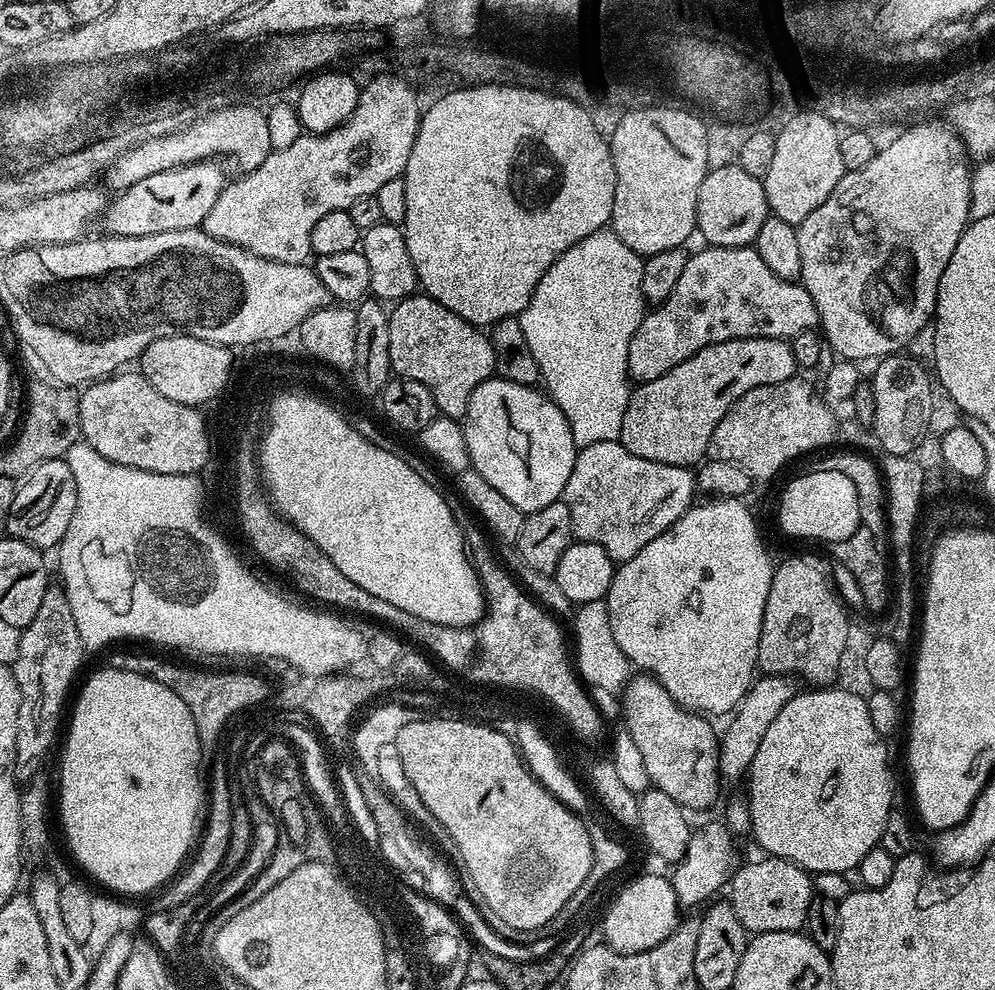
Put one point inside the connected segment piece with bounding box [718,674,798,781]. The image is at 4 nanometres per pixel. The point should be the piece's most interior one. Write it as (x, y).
(751, 717)

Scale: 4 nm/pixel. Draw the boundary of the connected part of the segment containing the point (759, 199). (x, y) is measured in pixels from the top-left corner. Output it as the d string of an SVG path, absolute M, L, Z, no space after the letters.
M737 163L708 171L704 176L698 190L696 226L699 235L704 235L711 247L746 248L755 245L758 230L762 230L762 222L766 222L769 215L761 177L746 174Z

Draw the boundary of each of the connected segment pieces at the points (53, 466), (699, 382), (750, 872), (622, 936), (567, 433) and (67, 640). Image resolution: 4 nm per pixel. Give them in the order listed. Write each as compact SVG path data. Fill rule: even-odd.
M67 459L42 462L42 466L35 468L7 501L8 517L4 520L7 535L41 550L55 549L70 526L70 518L74 518L77 502L78 490Z
M755 336L706 346L698 350L696 356L674 366L674 370L662 374L662 378L654 378L650 382L640 384L637 392L635 389L629 395L626 414L622 418L619 441L626 450L630 451L630 454L635 454L638 458L650 458L654 462L663 464L699 465L709 455L707 452L710 452L712 435L718 422L722 422L730 406L734 406L734 402L738 402L742 394L758 386L786 382L790 377L797 375L797 372L794 350L788 340Z
M763 859L753 864L741 863L732 873L727 899L734 914L738 914L738 922L742 922L750 934L801 931L808 923L808 911L814 895L813 877L789 860Z
M667 875L640 876L632 880L616 896L604 916L603 943L622 954L638 954L665 940L677 926L682 906L676 900L674 886Z
M503 378L482 382L474 390L474 394L470 394L470 406L462 423L466 434L466 450L472 459L471 467L482 474L482 478L486 478L486 482L490 482L490 486L494 486L498 494L504 495L509 502L514 502L520 512L527 514L542 510L542 506L550 506L550 502L563 497L570 470L574 470L578 449L566 414L562 414L552 397L539 387Z
M50 586L42 598L42 603L38 606L38 615L34 618L34 622L30 622L30 626L22 629L18 654L10 665L20 691L18 738L16 739L17 769L25 768L28 774L35 773L36 763L51 750L52 743L56 740L56 731L60 728L60 715L64 712L68 691L71 690L72 683L74 683L73 688L77 683L76 675L80 672L80 663L83 662L84 655L86 655L86 649L78 634L78 626L74 623L74 613L70 611L70 602L66 598L64 589L60 586Z

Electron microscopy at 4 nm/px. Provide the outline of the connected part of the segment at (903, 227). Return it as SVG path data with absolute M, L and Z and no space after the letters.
M947 123L944 124L916 124L913 128L905 130L901 136L896 136L888 145L881 147L874 159L862 170L845 172L844 176L834 186L834 194L814 210L814 214L806 214L806 218L797 227L798 254L802 257L802 270L800 280L804 289L814 298L814 306L820 315L819 327L822 329L823 339L827 347L837 353L839 359L853 362L865 362L864 360L879 361L885 356L897 355L924 327L929 327L936 307L936 291L938 282L942 282L942 270L946 270L946 262L950 262L950 254L954 254L954 246L958 246L958 238L962 238L965 228L970 221L970 184L972 182L972 168L966 159L964 144L959 136Z

